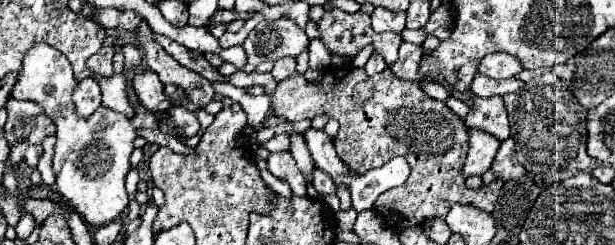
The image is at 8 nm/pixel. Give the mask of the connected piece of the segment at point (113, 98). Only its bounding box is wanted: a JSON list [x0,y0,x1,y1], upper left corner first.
[97,52,135,117]

